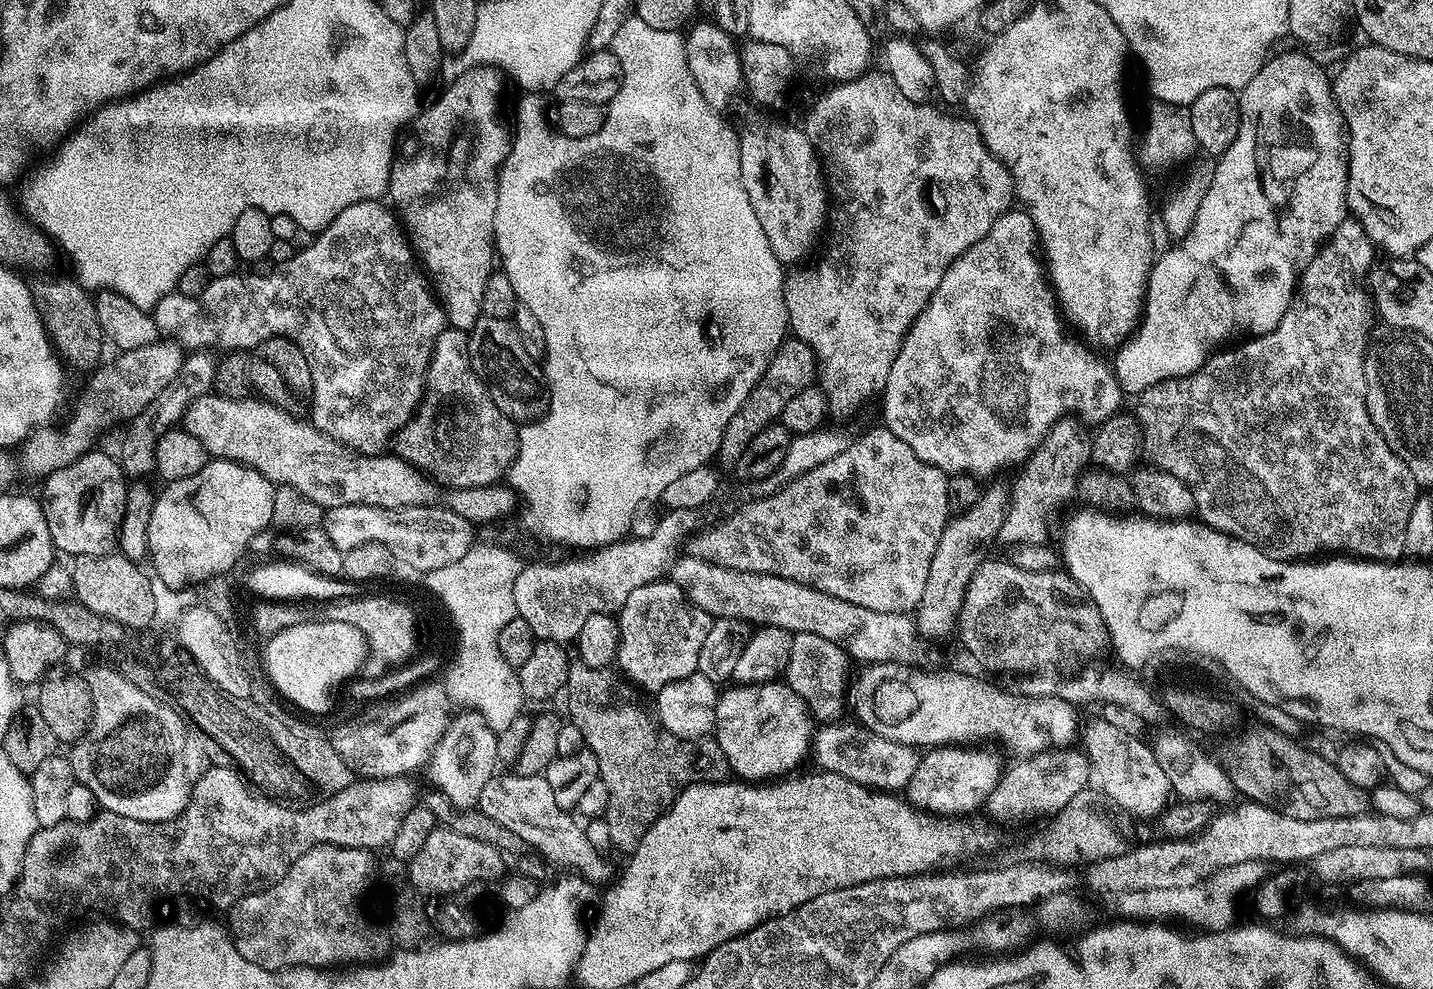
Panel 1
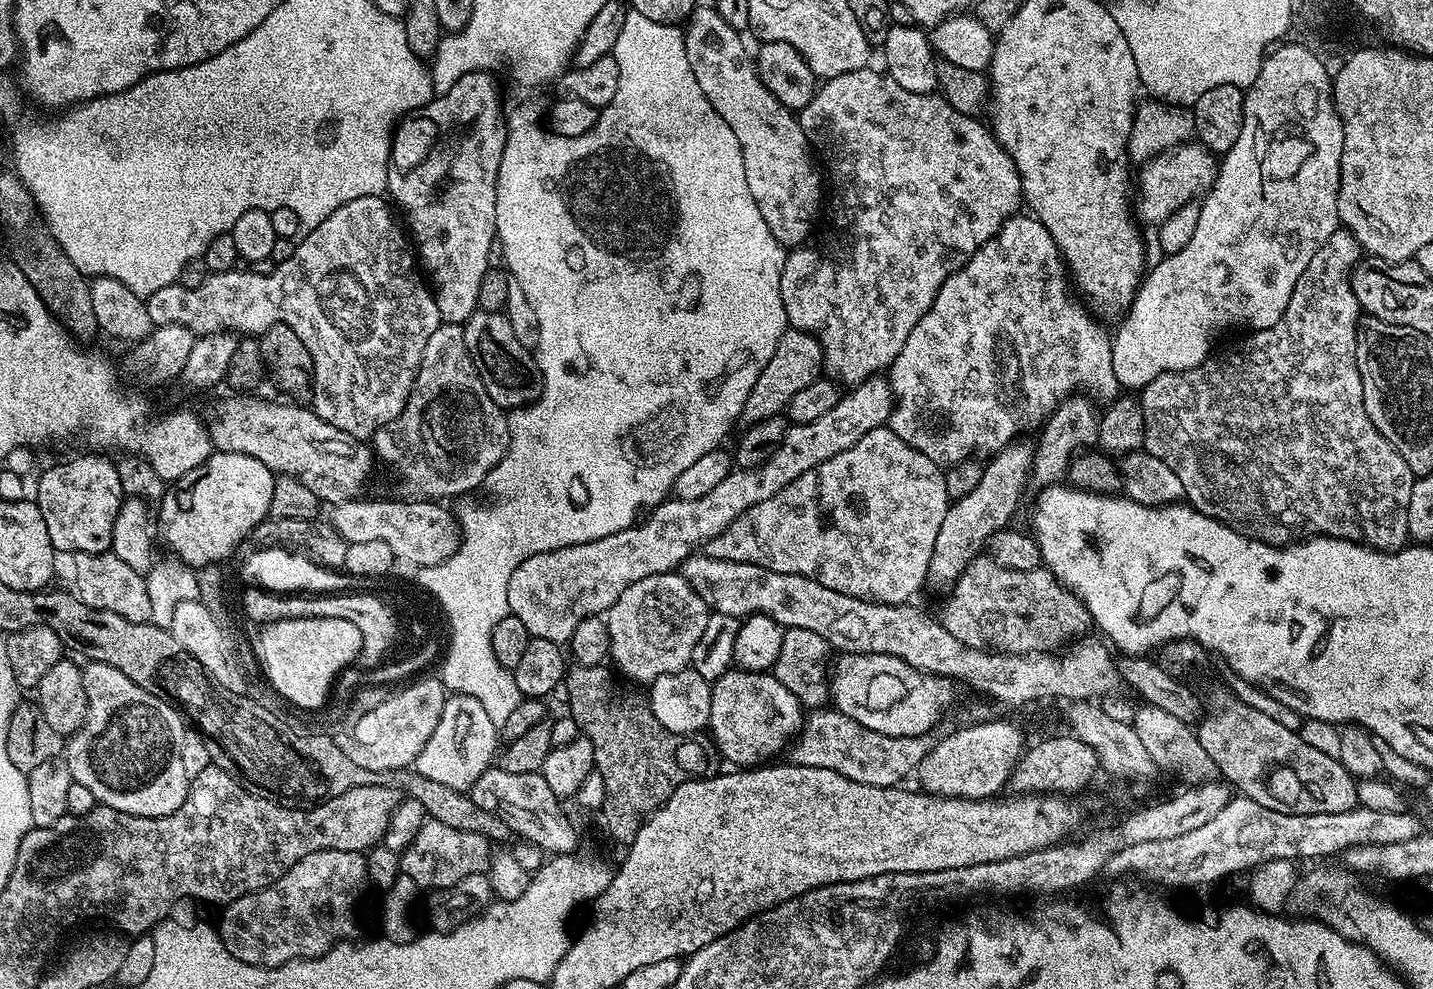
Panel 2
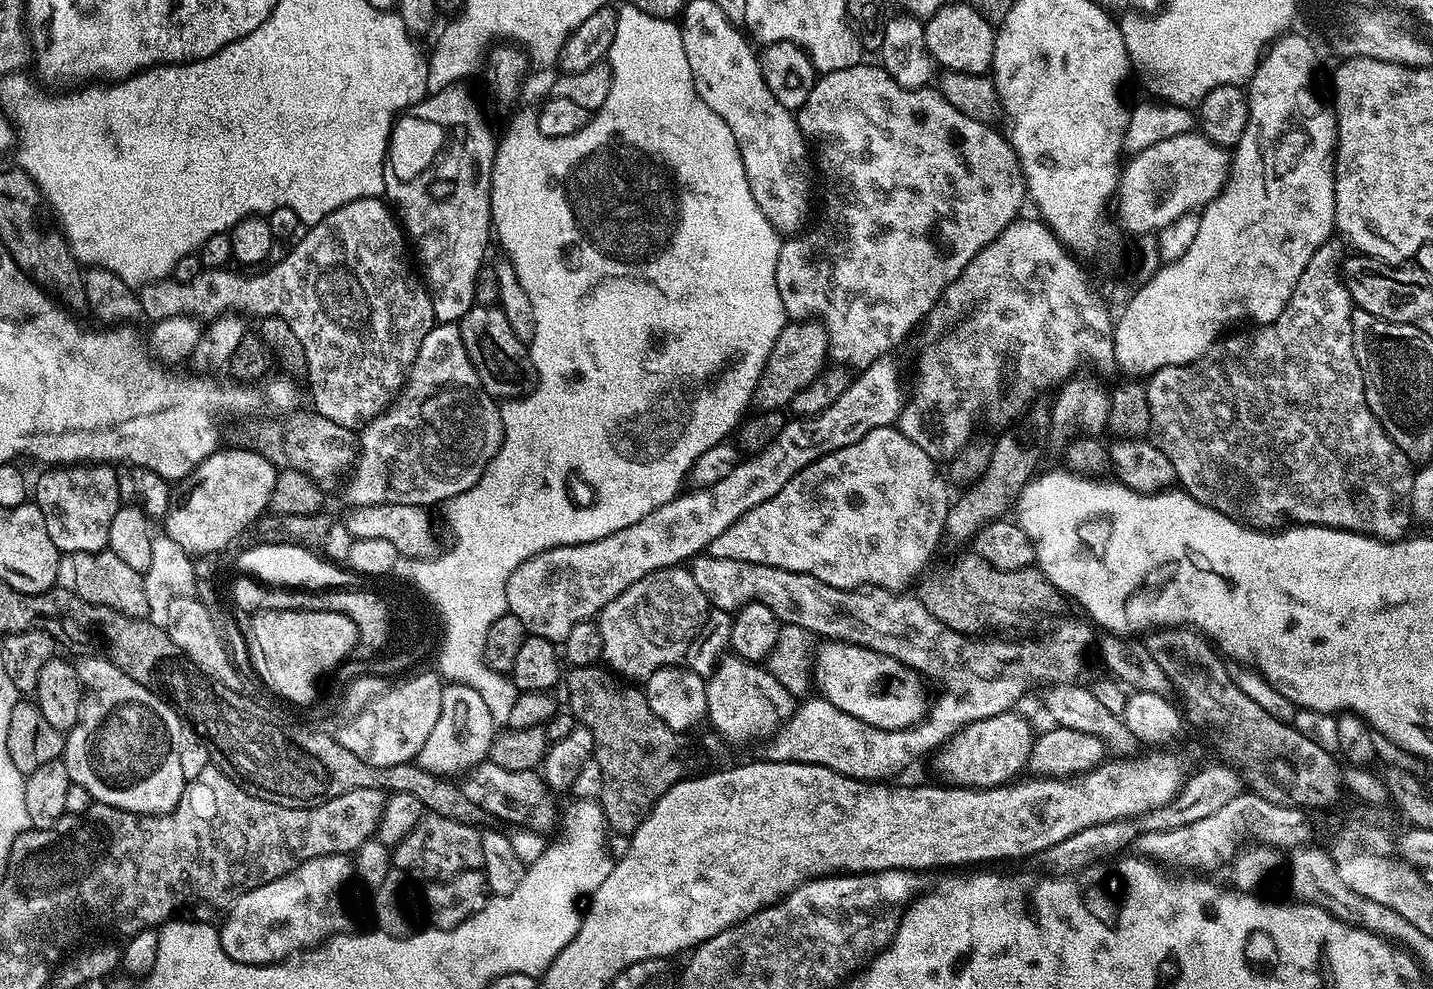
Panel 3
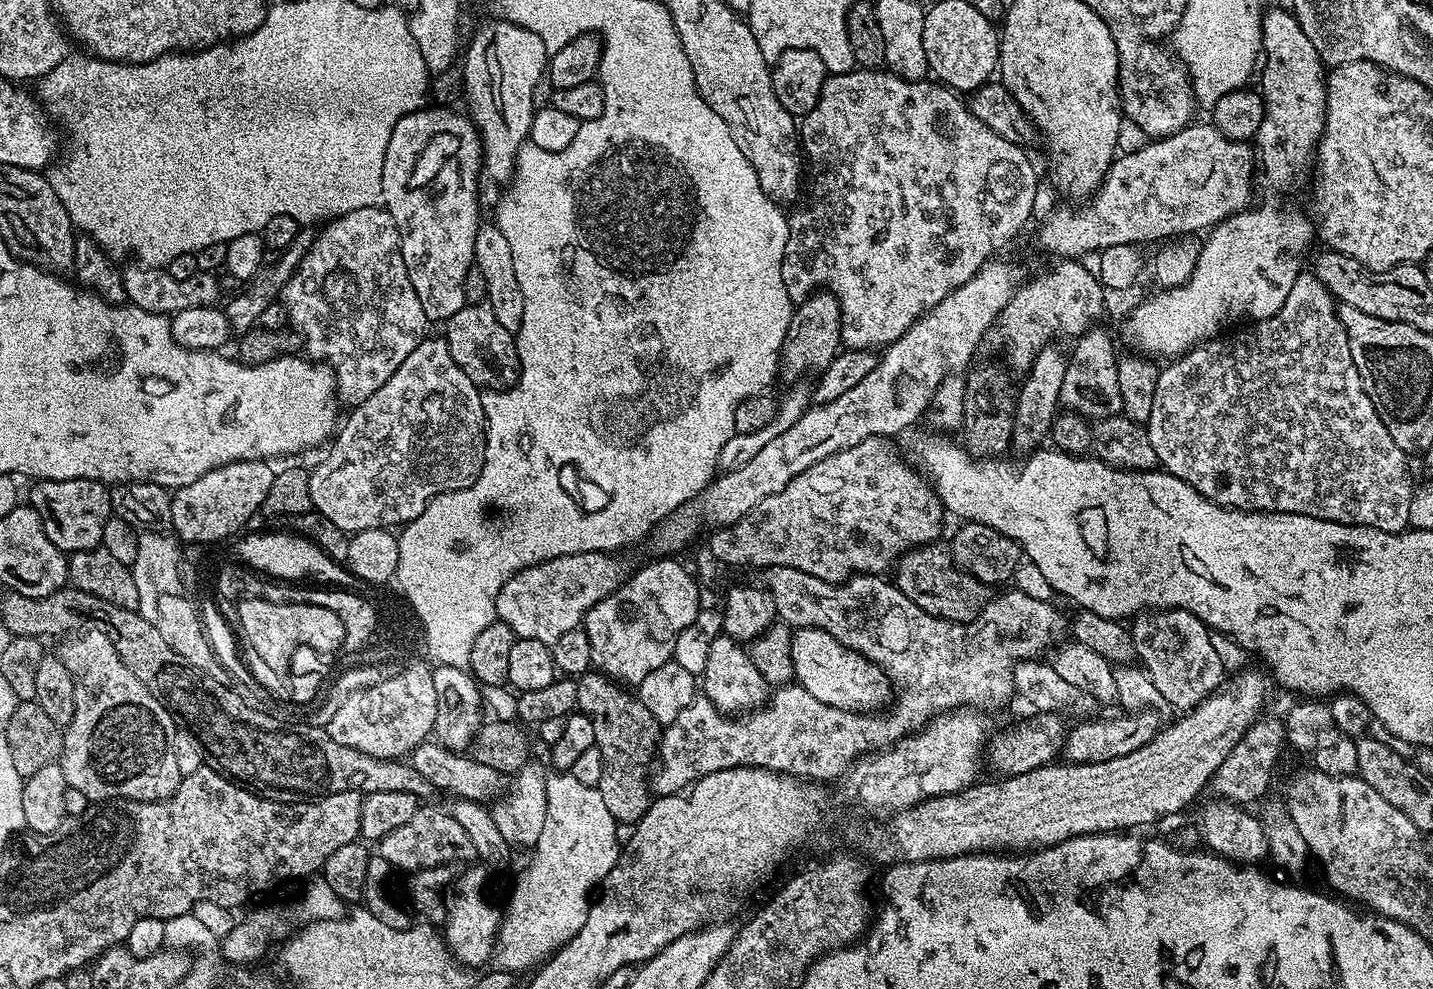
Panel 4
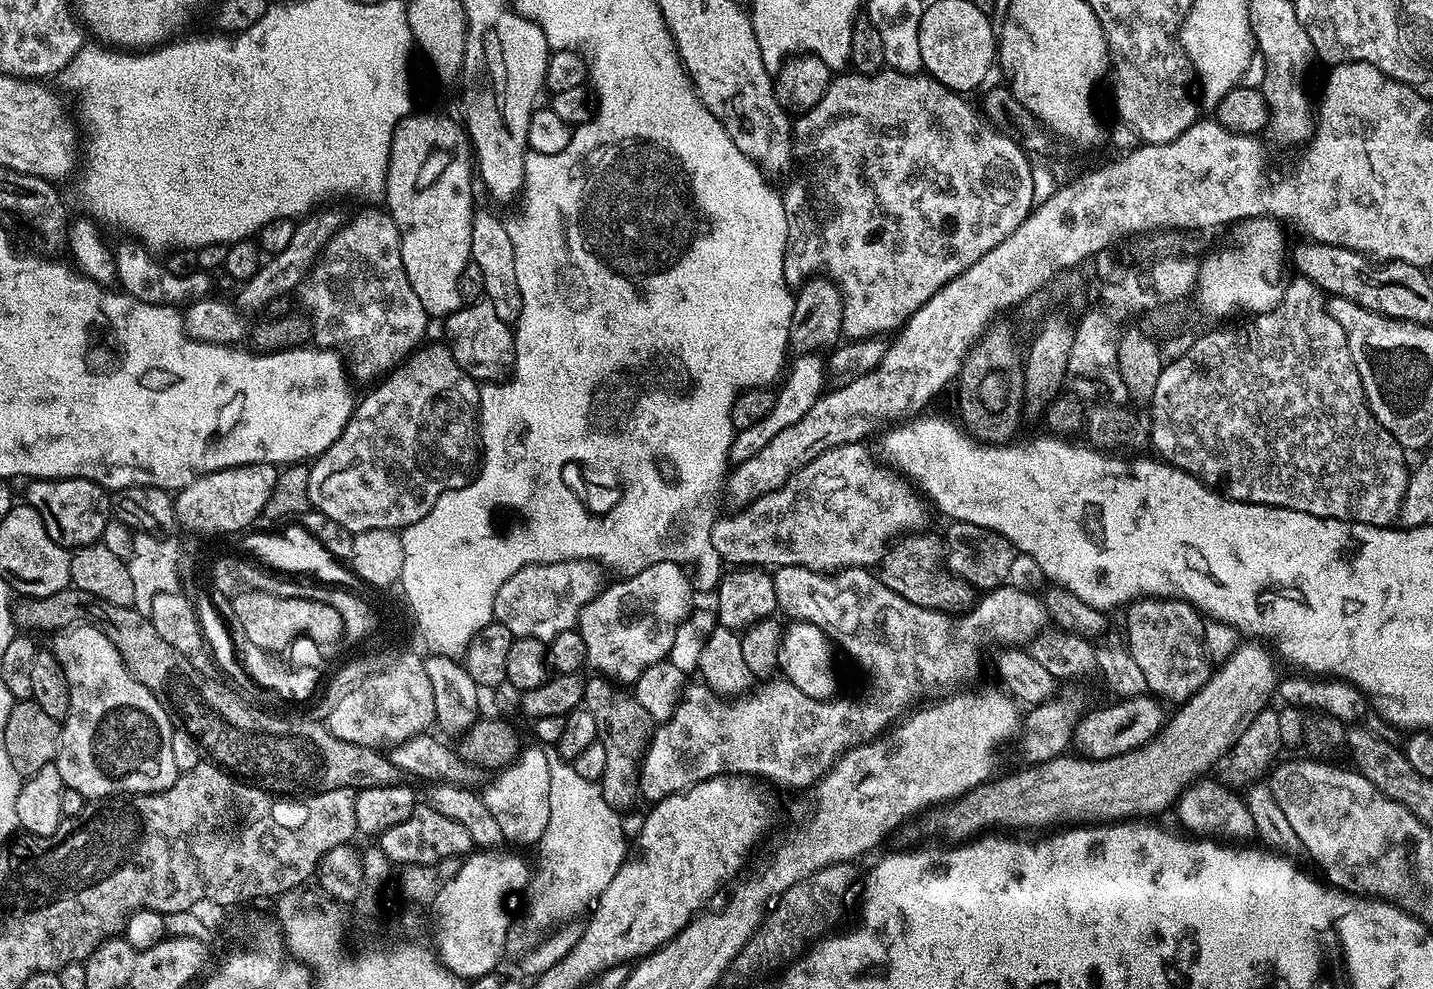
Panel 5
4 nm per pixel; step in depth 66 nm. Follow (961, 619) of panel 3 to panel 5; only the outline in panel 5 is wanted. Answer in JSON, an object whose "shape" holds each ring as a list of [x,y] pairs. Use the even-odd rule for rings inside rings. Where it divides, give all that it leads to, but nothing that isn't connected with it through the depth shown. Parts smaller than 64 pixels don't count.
{"shape":[[[924,530],[901,535],[884,549],[878,565],[878,575],[882,583],[890,586],[894,594],[902,594],[906,602],[922,606],[931,612],[953,614],[959,608],[968,610],[974,604],[974,590],[964,580],[940,570],[942,566],[942,544],[939,539],[927,536]]]}

